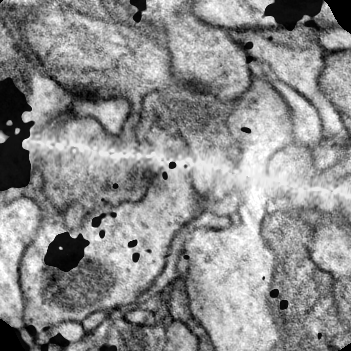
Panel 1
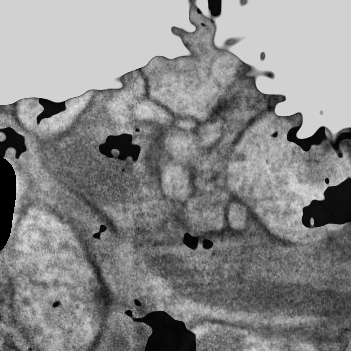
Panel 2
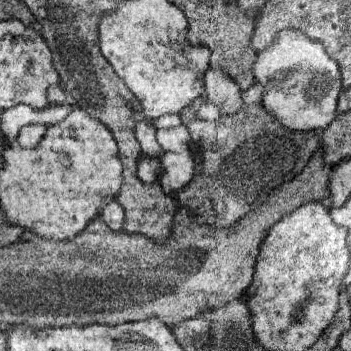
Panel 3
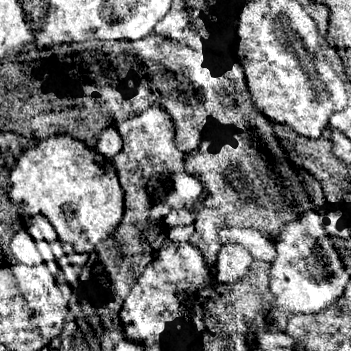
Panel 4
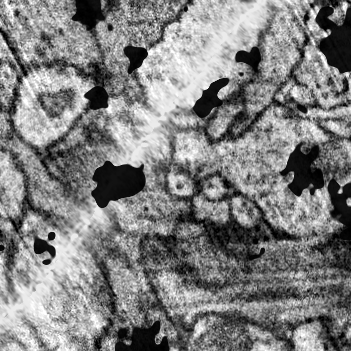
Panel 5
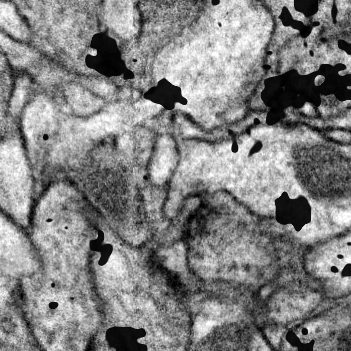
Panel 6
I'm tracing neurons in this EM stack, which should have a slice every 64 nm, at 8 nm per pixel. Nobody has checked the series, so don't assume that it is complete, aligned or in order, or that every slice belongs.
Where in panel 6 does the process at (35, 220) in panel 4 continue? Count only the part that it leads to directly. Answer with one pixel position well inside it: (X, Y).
(338, 136)

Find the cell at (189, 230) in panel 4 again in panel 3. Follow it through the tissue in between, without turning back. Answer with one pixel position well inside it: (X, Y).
(169, 121)

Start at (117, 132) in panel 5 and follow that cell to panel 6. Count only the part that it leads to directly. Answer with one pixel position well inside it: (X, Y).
(132, 144)

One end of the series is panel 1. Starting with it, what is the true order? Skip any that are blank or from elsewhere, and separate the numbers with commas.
1, 6, 5, 2, 3, 4

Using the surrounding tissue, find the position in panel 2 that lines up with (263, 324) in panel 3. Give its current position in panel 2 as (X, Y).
(87, 324)

